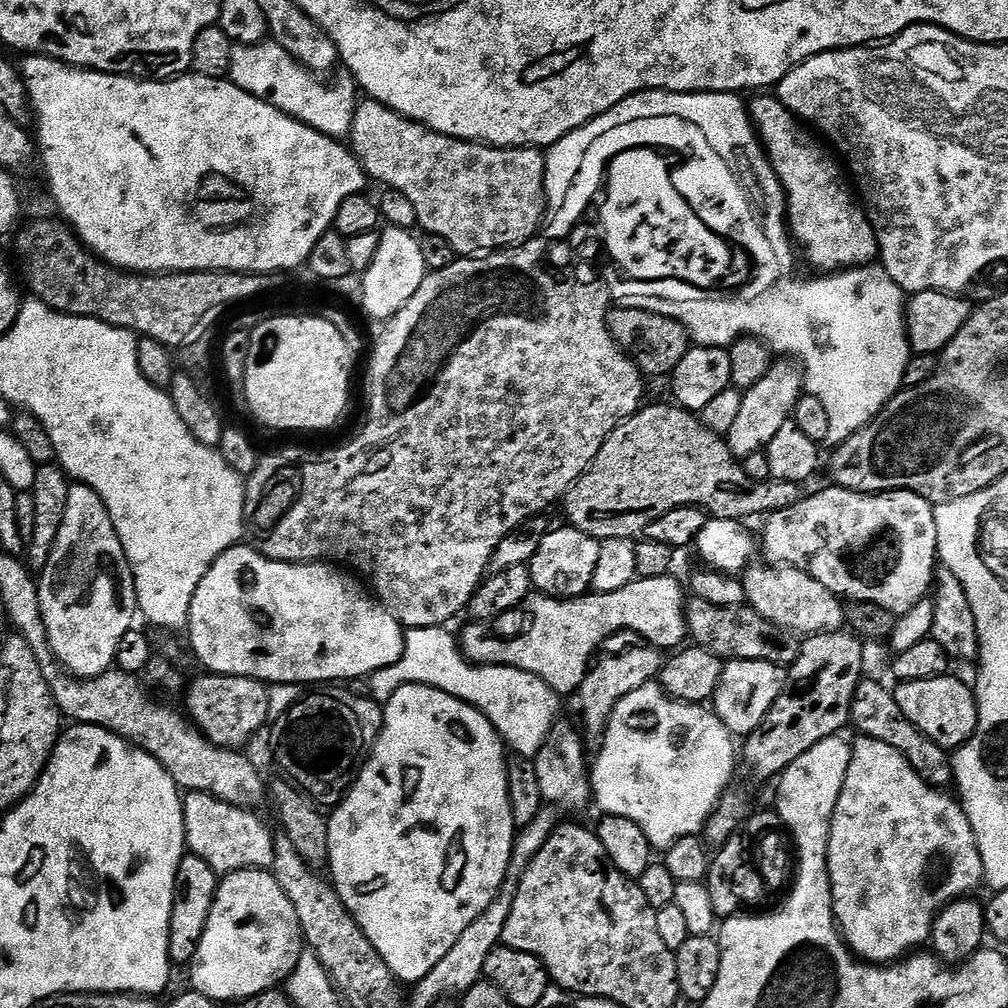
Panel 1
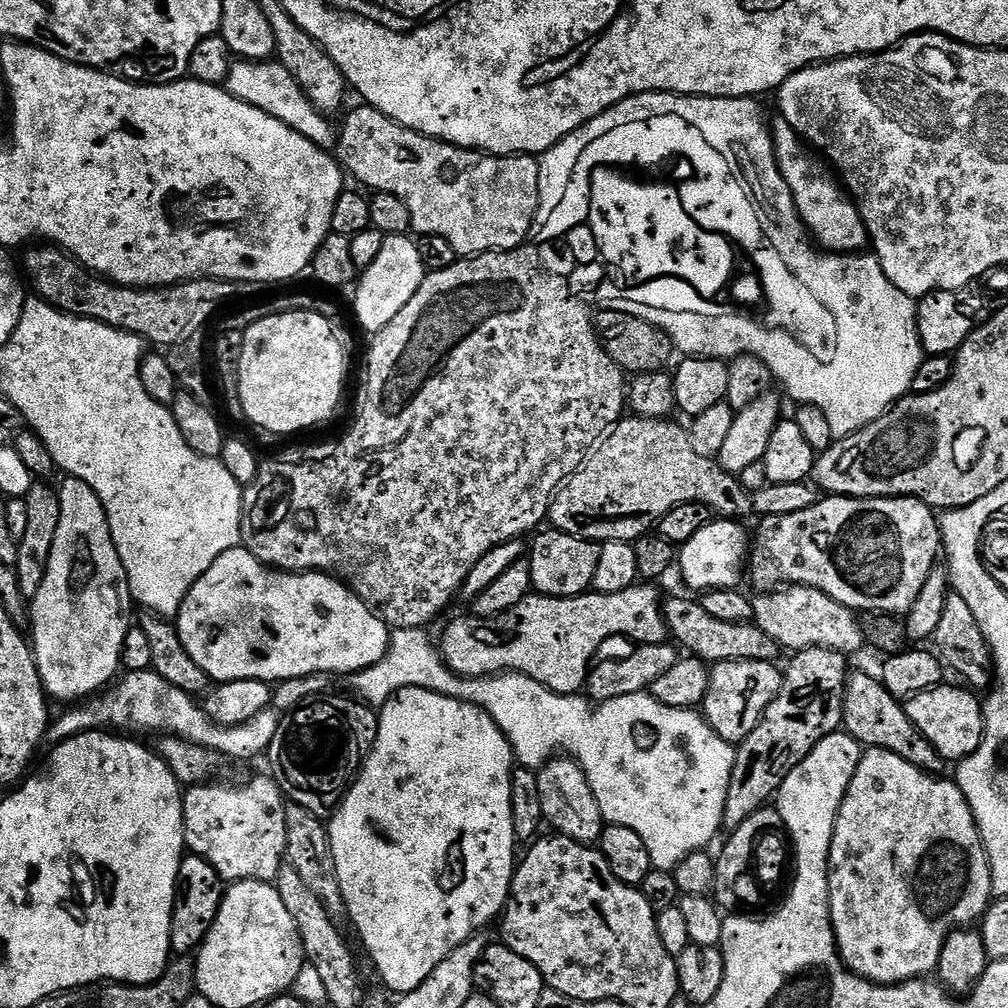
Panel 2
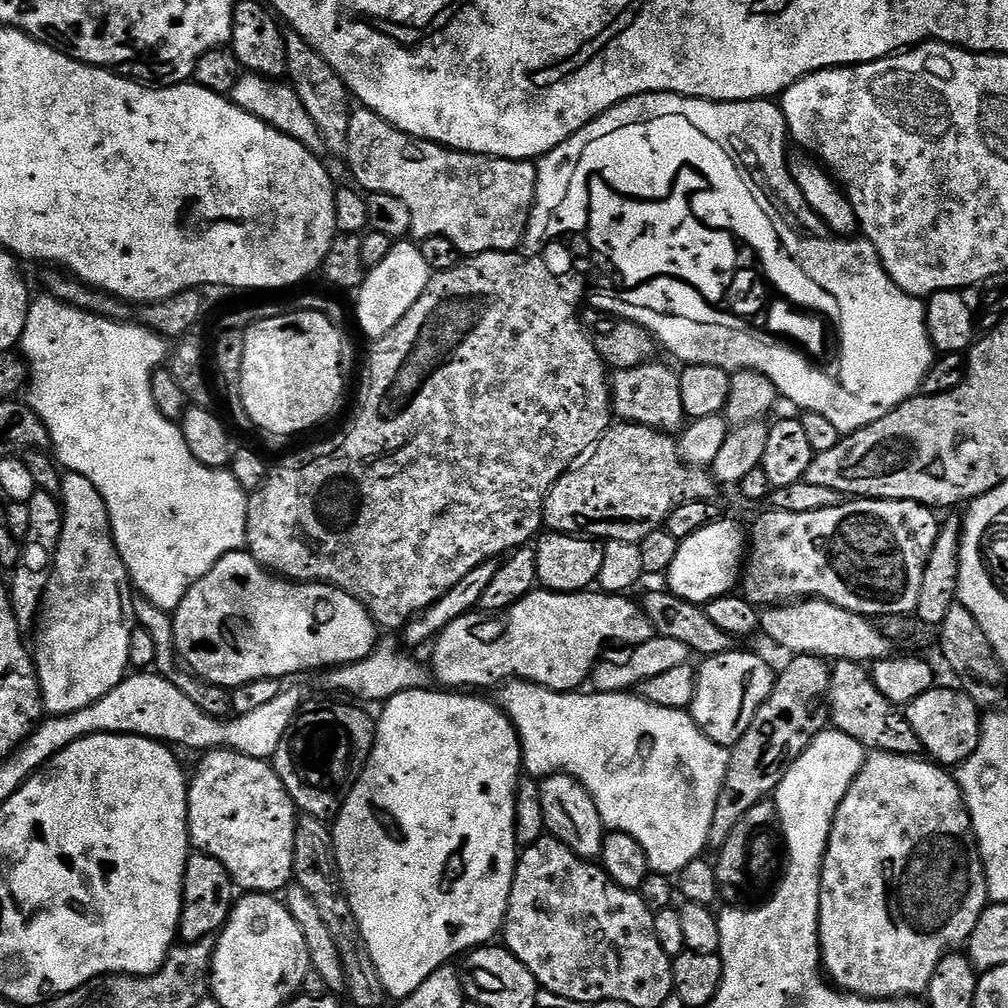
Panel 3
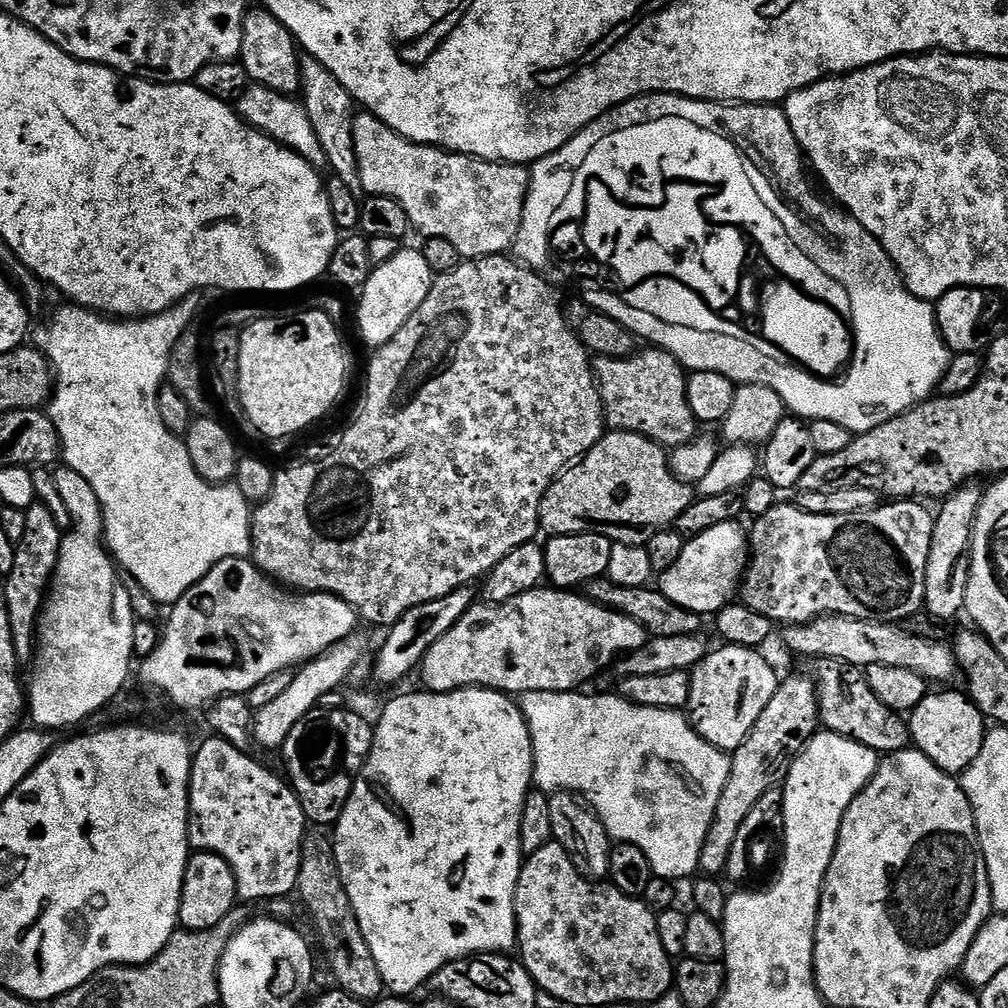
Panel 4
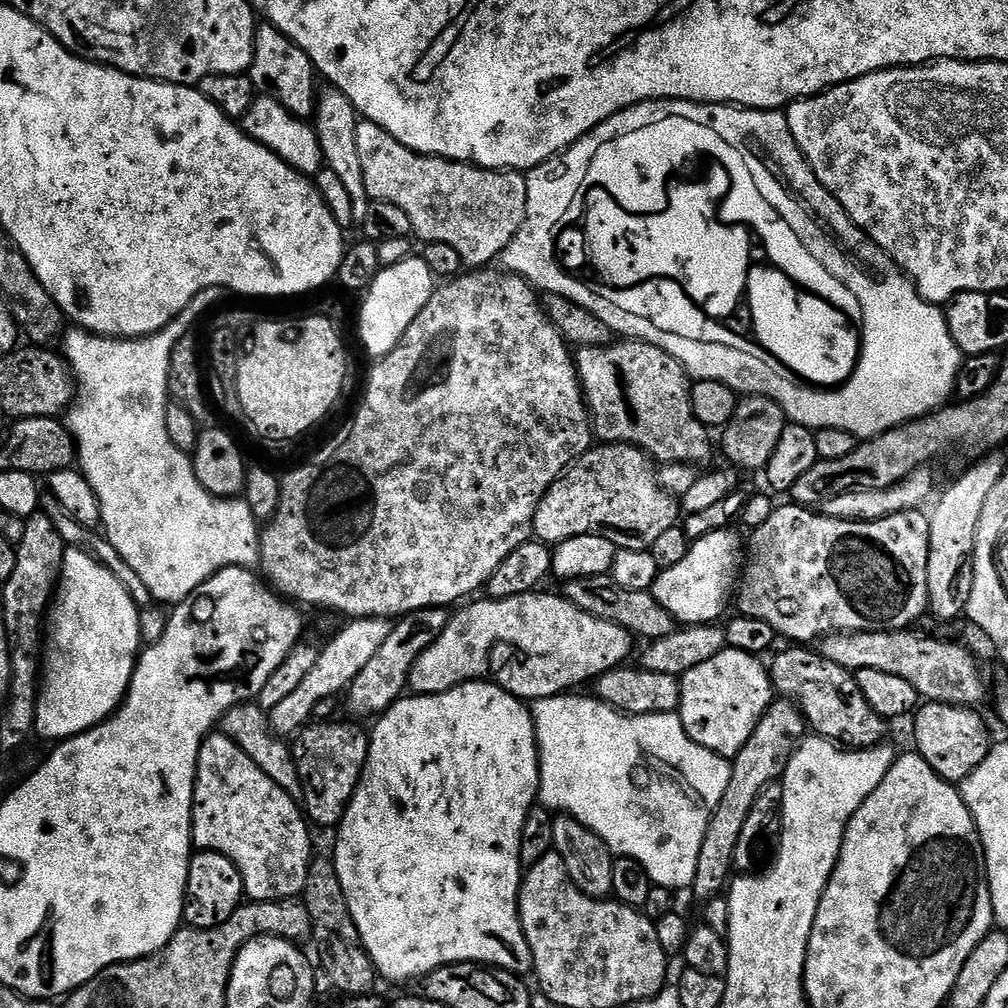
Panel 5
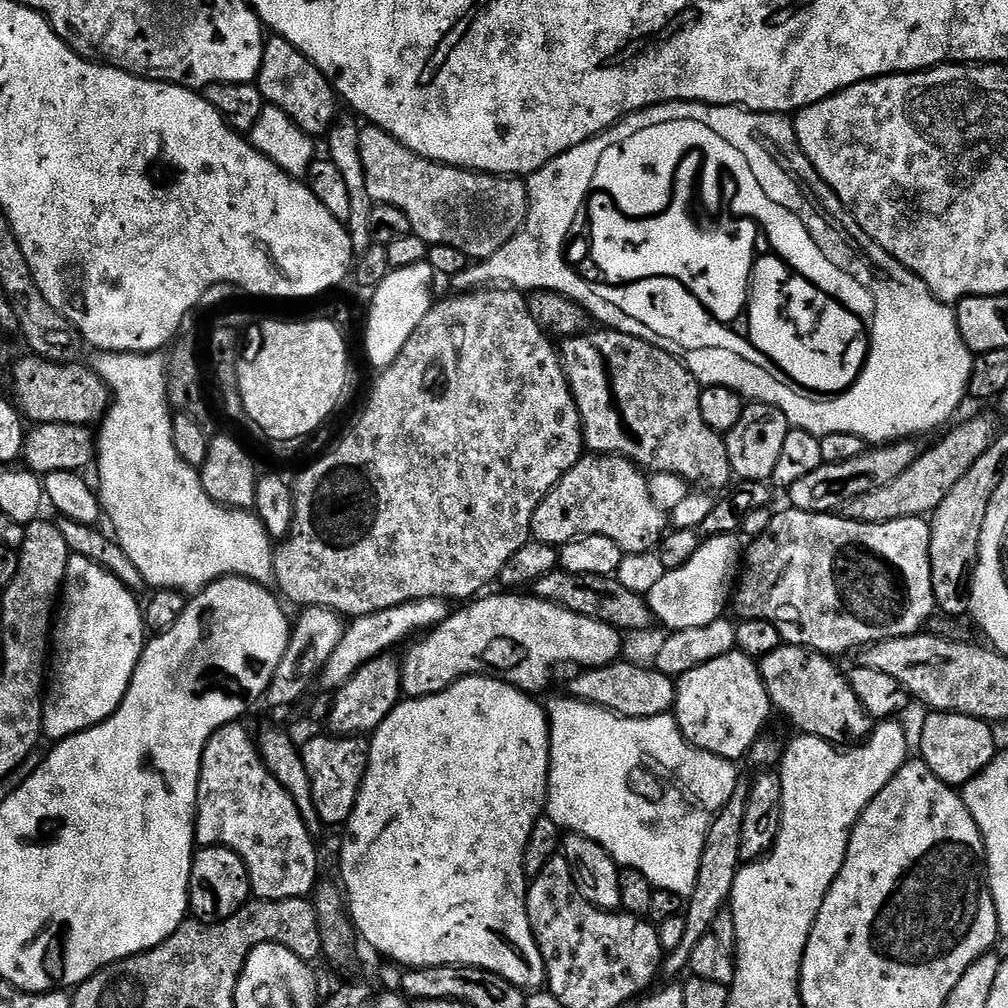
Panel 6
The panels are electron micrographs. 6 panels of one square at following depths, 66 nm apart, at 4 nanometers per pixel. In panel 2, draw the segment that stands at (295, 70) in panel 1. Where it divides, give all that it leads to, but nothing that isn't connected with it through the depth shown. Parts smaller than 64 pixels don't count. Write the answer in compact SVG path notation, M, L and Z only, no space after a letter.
M236 62L226 81L228 92L234 98L278 118L278 122L286 122L290 130L298 130L302 138L310 138L318 147L325 150L332 150L338 144L337 129L332 129L327 124L325 113L319 112L317 108L306 98L302 86L279 62Z

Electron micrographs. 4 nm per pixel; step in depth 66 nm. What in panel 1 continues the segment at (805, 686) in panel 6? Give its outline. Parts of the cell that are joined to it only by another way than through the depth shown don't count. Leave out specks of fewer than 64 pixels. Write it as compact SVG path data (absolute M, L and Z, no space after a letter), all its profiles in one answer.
M861 679L856 687L850 713L851 727L853 729L856 727L855 731L859 735L869 736L878 742L886 742L886 746L894 746L894 750L898 750L898 754L902 754L902 758L910 762L913 770L926 783L933 788L947 789L949 787L947 784L951 785L954 780L949 749L938 746L938 742L926 738L926 734L922 734L922 730L918 730L918 726L914 726L914 722L907 720L902 714L895 695L889 689L887 692L878 681L868 679Z

